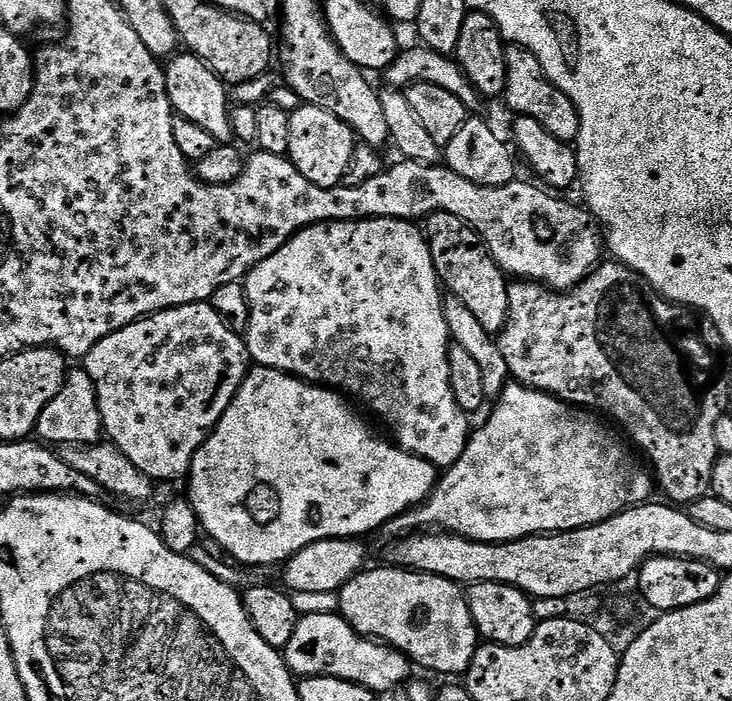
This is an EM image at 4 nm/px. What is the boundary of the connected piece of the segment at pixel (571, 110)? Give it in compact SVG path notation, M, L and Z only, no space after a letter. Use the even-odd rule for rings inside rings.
M512 46L507 49L507 53L508 77L503 99L508 100L509 106L514 110L513 113L542 122L542 126L546 126L546 130L550 130L554 138L575 142L580 133L580 115L572 99L554 82L548 80L547 73L533 52L529 52L527 48Z

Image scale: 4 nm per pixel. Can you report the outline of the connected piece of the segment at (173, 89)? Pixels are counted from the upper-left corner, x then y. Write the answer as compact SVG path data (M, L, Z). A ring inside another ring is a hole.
M177 54L167 61L164 77L175 115L194 122L194 126L202 126L202 130L213 136L217 144L233 143L230 92L209 64L199 60L195 54Z

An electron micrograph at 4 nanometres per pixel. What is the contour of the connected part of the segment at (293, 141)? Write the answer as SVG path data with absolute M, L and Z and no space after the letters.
M301 103L299 107L293 107L290 112L290 150L287 157L303 176L314 182L314 186L337 187L344 179L346 166L350 166L358 137L349 124L334 114L313 104Z

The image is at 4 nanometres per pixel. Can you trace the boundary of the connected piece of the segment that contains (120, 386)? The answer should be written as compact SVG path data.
M205 302L167 308L161 312L156 312L152 316L144 316L141 320L134 321L130 326L126 326L106 338L102 338L102 342L98 342L94 346L94 350L90 350L90 354L83 357L82 367L84 371L90 374L90 378L96 387L98 406L102 414L104 432L107 439L116 444L121 452L126 454L130 461L134 462L134 465L138 466L139 470L148 475L152 481L161 482L161 480L176 480L179 476L181 479L187 477L188 473L191 472L192 459L195 458L196 451L206 443L208 435L216 429L216 423L222 418L222 414L226 414L226 410L232 405L232 400L236 396L236 391L240 389L244 377L248 375L250 357L245 337L241 333L235 332L220 317L218 310L212 308L211 303Z

